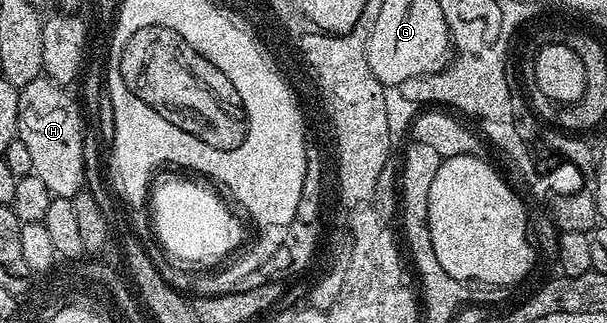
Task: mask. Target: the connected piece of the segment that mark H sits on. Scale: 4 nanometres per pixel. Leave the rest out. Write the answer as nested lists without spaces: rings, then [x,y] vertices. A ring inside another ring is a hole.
[[[40,75],[37,79],[33,79],[33,83],[22,86],[19,91],[19,136],[17,138],[21,143],[25,143],[30,157],[33,159],[34,173],[45,182],[45,187],[49,187],[52,197],[76,197],[84,188],[83,185],[83,117],[79,114],[79,105],[73,98],[67,94],[68,90],[62,85],[58,85],[56,81],[51,81],[46,75]]]

